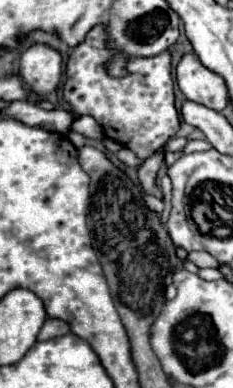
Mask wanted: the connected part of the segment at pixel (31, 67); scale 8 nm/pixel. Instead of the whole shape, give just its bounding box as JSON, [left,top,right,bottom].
[21,44,61,98]

